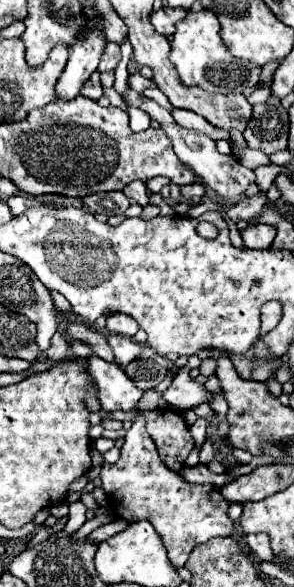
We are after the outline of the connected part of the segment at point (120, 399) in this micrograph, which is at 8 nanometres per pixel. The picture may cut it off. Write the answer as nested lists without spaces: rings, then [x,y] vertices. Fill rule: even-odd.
[[[96,355],[86,357],[86,373],[98,385],[100,403],[106,411],[132,411],[144,395],[144,391],[140,391],[134,381],[128,379],[120,365],[108,363]]]

